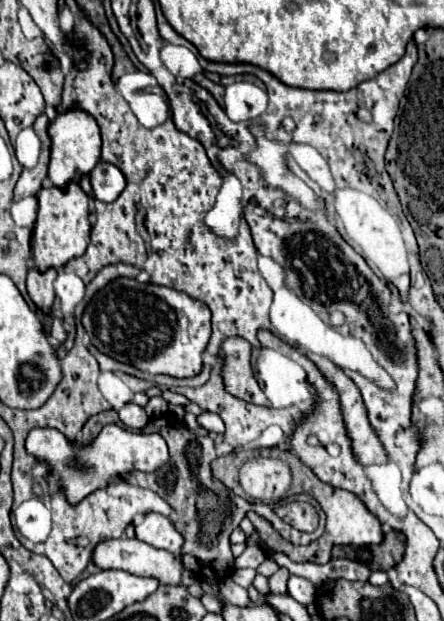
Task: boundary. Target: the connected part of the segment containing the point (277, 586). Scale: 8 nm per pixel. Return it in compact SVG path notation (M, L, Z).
M280 567L272 577L270 577L270 591L272 593L286 593L286 583L288 583L288 569Z

